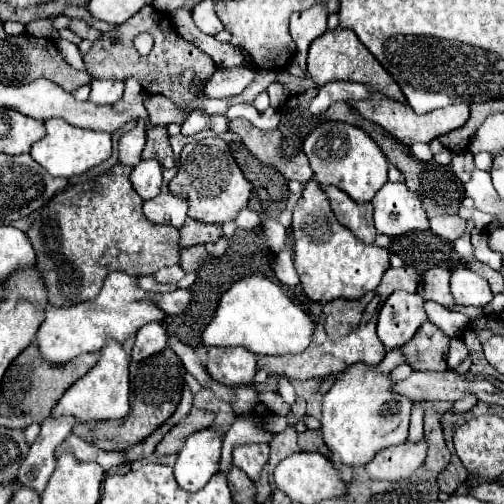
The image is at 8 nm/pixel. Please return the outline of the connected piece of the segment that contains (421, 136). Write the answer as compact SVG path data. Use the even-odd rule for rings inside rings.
M372 97L372 99L366 99L366 101L350 101L350 105L362 117L380 125L382 129L386 129L392 137L396 137L404 145L412 145L416 141L430 143L438 135L444 135L444 133L450 133L450 131L462 127L468 121L468 115L470 115L466 103L454 103L454 105L448 105L448 107L442 107L442 109L434 109L434 111L424 113L424 115L414 113L414 109L410 109L408 103L398 103L398 101L392 101L388 97Z

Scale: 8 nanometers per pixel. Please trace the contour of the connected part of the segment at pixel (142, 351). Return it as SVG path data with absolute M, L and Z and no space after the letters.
M146 323L146 327L142 327L136 333L136 341L134 341L134 349L132 349L132 361L142 361L154 353L160 353L164 347L168 345L168 335L162 327L162 323Z

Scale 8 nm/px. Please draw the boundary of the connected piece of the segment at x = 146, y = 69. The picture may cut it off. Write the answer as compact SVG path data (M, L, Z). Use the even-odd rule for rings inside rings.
M152 5L142 7L136 15L132 15L126 23L114 27L116 35L112 33L104 33L104 37L94 41L94 47L84 55L84 65L88 69L90 75L98 77L98 79L108 79L108 77L116 77L116 79L126 79L126 77L134 77L146 93L154 93L154 95L166 95L170 101L174 101L174 105L186 109L200 93L200 89L206 85L206 81L212 77L212 73L216 71L214 61L200 51L194 43L186 41L184 37L180 37L170 21L168 13L160 13L156 11ZM150 31L154 35L154 49L150 51L150 55L142 57L138 55L136 47L134 47L134 35ZM122 35L122 43L112 43L112 39ZM186 69L194 69L196 77L192 79L190 85L182 85L182 73Z

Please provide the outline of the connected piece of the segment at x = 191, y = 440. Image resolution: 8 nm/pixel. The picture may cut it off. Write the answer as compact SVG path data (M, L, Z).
M214 429L190 435L182 451L178 453L174 465L178 485L186 491L202 489L210 481L210 477L218 471L220 447L222 447L222 433Z

